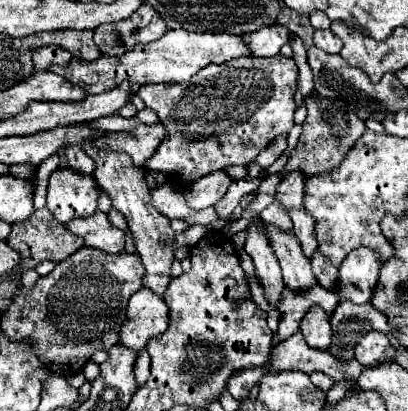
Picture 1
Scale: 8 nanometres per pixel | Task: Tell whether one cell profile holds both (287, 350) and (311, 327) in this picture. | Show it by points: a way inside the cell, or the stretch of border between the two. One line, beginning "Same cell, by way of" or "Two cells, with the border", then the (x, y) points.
Two cells, with the border (299, 332), (301, 332), (301, 334), (303, 335), (303, 340), (306, 341), (306, 343), (312, 349), (320, 351), (328, 350)

